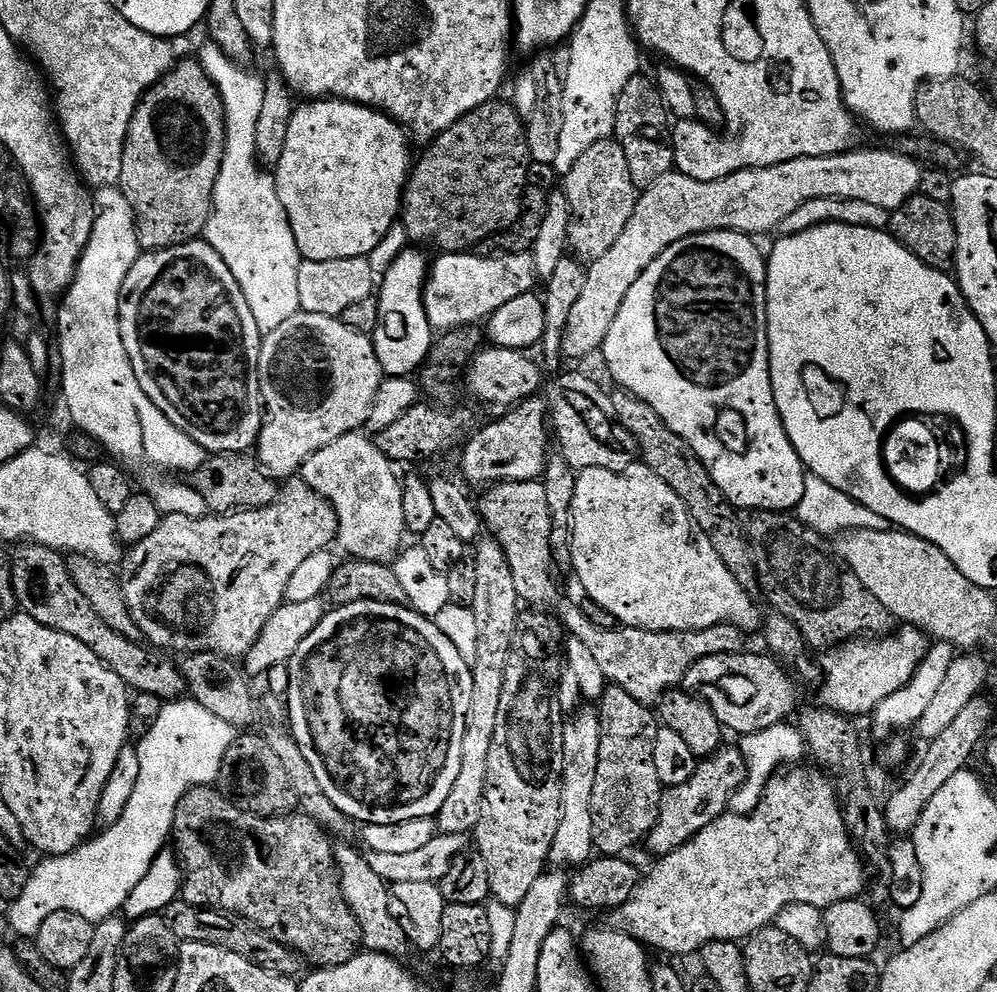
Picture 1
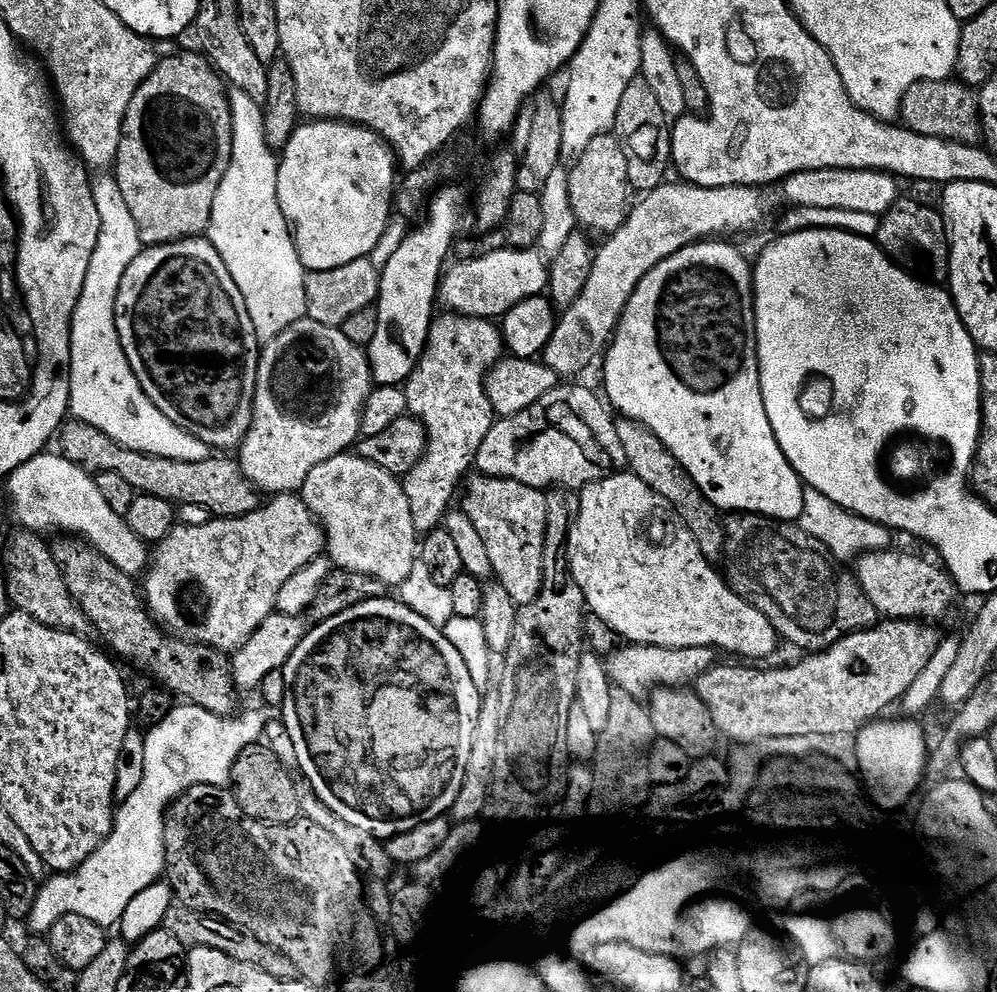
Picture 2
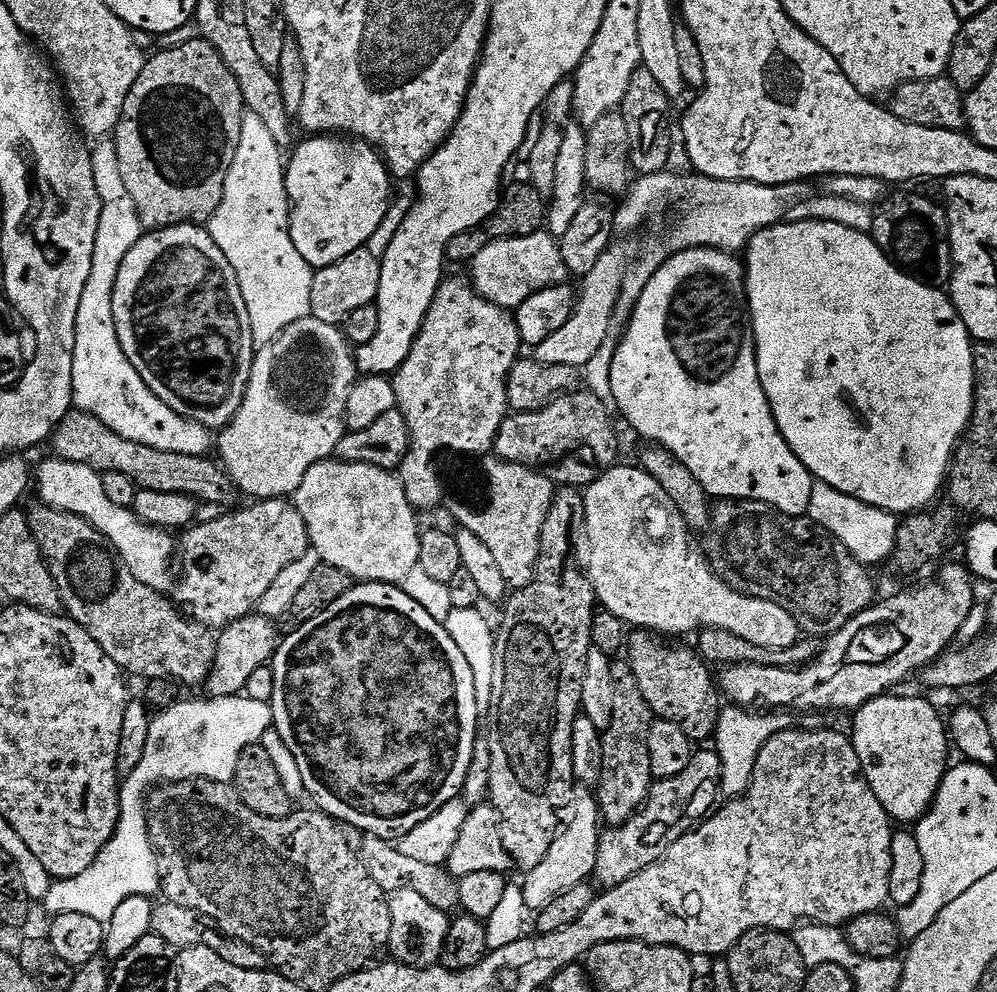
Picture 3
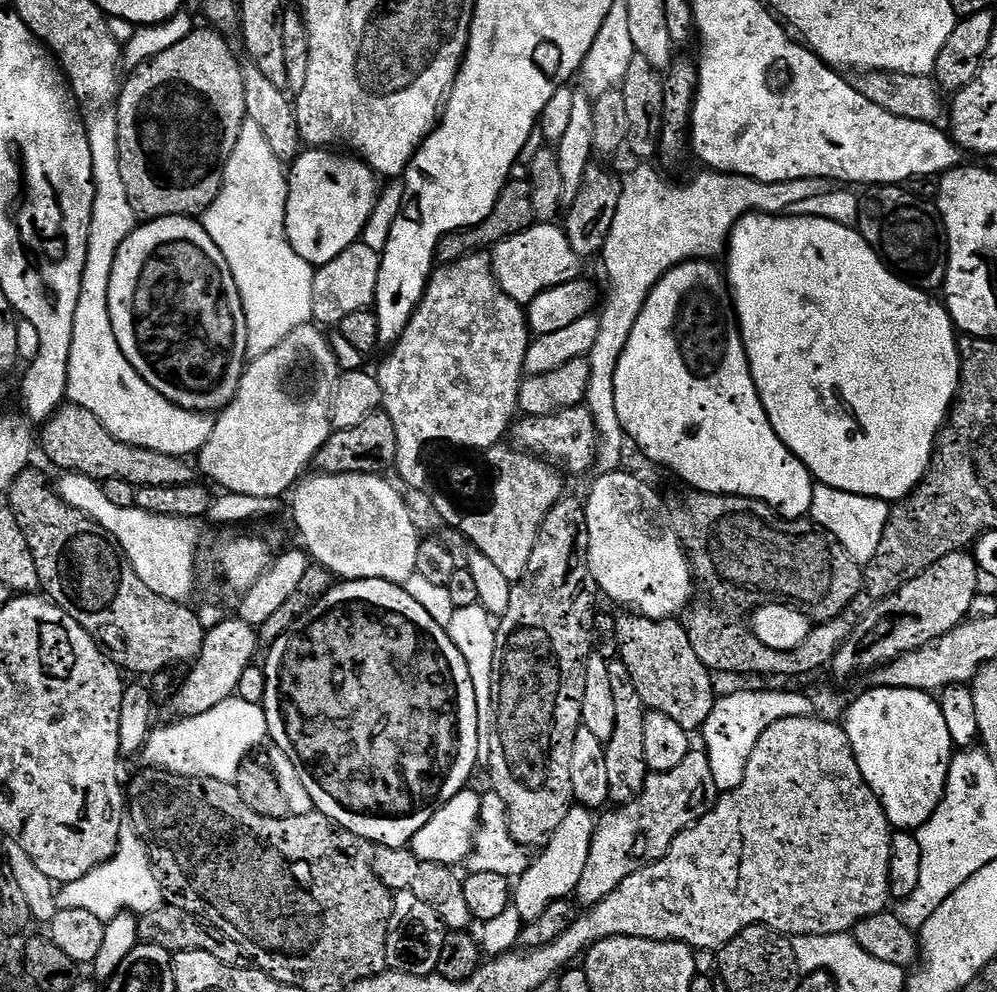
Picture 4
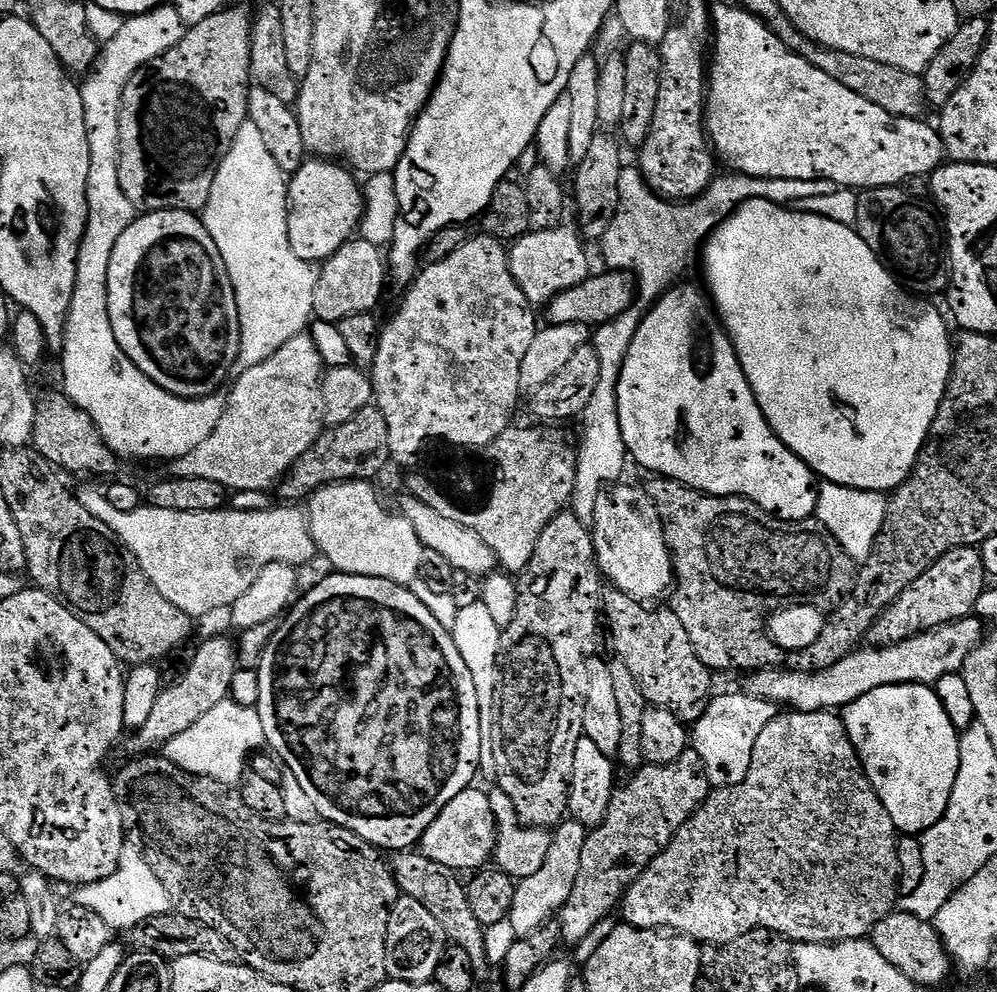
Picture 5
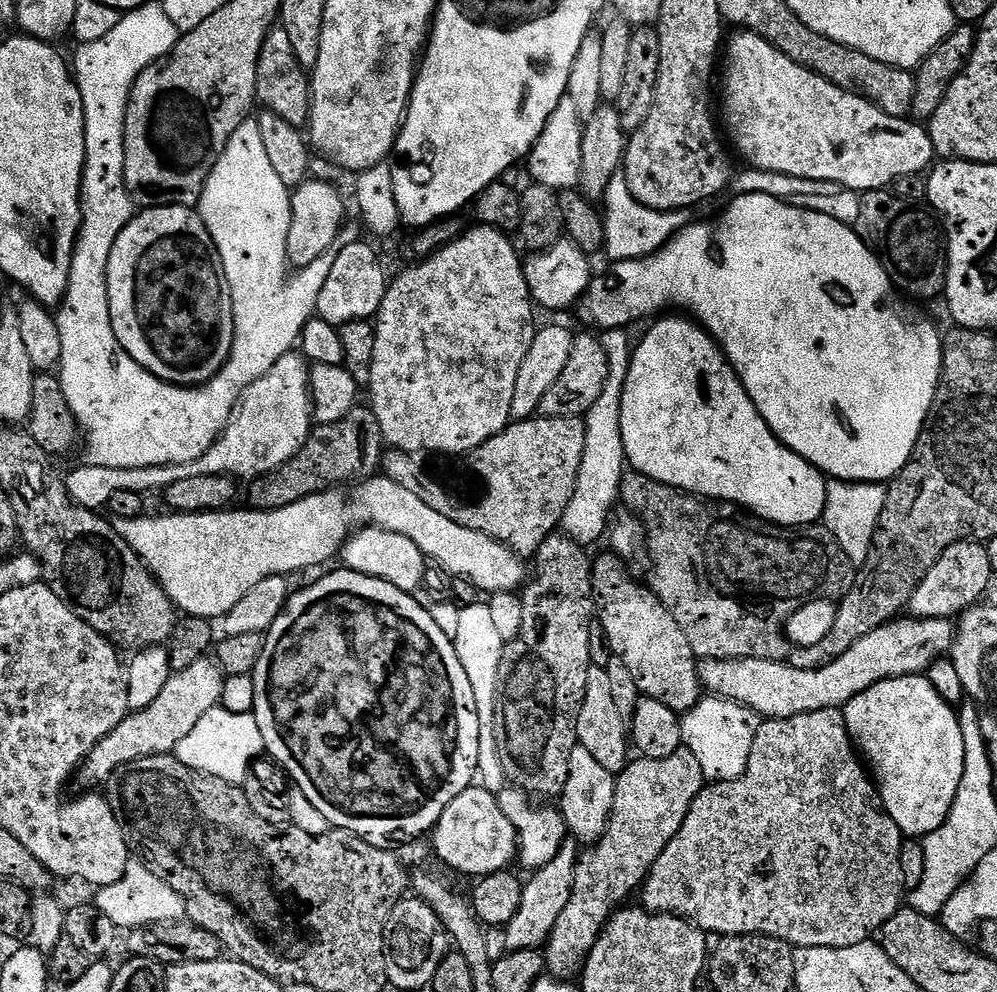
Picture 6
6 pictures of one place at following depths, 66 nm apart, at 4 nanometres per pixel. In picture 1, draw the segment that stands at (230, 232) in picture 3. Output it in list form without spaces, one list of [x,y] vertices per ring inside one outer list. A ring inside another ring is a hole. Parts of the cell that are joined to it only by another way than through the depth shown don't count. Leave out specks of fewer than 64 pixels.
[[[211,42],[205,45],[198,59],[220,92],[226,120],[226,148],[222,170],[212,191],[212,216],[208,219],[206,243],[218,250],[226,266],[230,266],[230,274],[234,274],[260,333],[273,332],[300,311],[298,266],[302,257],[286,210],[276,193],[276,181],[256,158],[254,130],[258,130],[258,114],[262,111],[264,80],[247,72],[218,45]]]

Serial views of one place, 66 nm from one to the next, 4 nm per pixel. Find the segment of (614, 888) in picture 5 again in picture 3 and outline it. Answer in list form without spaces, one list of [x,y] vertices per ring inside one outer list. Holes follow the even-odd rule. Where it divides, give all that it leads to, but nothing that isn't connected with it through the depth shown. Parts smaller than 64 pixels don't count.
[[[697,749],[690,760],[690,765],[682,774],[673,778],[657,780],[653,783],[650,794],[637,814],[620,826],[609,827],[600,835],[594,878],[605,889],[621,885],[634,874],[641,873],[646,866],[653,865],[658,858],[668,852],[673,842],[672,827],[684,818],[694,822],[705,819],[717,805],[719,795],[720,759],[715,749]]]

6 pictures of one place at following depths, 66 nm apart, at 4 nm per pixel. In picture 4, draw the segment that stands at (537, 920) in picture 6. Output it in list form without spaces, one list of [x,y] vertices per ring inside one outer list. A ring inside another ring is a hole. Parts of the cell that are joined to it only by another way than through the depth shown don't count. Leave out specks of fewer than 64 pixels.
[[[569,818],[562,822],[548,843],[543,845],[538,859],[529,863],[529,868],[515,883],[512,906],[518,910],[523,923],[536,920],[550,903],[569,899],[577,888],[590,854],[592,830],[584,821]]]

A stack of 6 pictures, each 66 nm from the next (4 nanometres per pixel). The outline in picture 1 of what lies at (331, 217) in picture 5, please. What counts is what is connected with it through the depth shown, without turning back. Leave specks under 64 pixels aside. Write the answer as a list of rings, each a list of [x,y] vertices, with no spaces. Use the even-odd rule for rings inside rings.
[[[325,98],[323,100],[308,100],[297,107],[296,113],[290,118],[290,130],[286,130],[286,150],[274,169],[276,193],[288,215],[290,226],[294,230],[294,238],[298,242],[301,257],[306,260],[330,262],[338,258],[358,258],[369,256],[382,242],[382,238],[397,223],[400,215],[400,196],[404,192],[404,183],[408,180],[408,173],[414,163],[414,152],[408,149],[410,137],[396,120],[391,120],[384,112],[377,112],[375,108],[368,108],[364,104],[351,104],[349,100]]]

